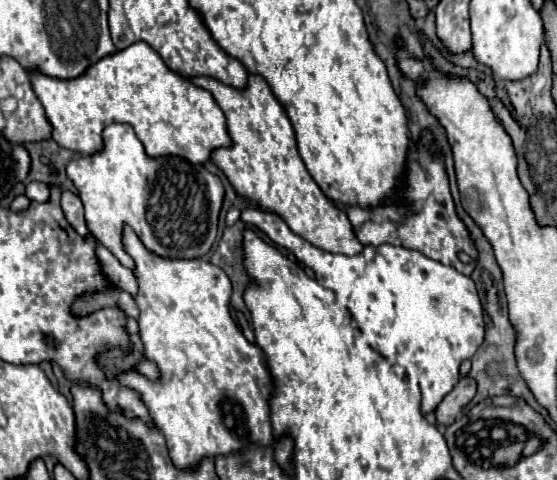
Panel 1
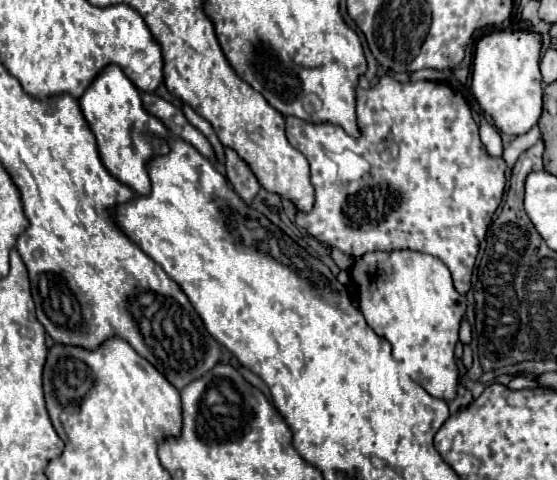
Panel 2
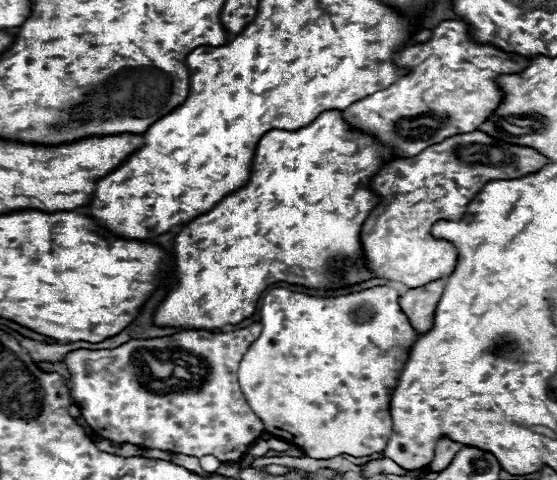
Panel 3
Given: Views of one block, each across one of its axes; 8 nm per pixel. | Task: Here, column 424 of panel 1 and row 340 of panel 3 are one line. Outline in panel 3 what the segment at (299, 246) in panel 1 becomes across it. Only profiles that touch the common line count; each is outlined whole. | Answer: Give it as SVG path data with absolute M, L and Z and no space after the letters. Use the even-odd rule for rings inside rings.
M380 286L380 288L372 288L372 290L352 292L352 294L346 294L346 296L336 296L336 298L316 298L316 296L306 296L306 294L300 294L300 292L290 292L286 288L274 288L274 290L268 290L262 298L260 322L262 322L262 334L244 354L244 360L242 360L240 370L238 370L238 380L240 380L240 388L244 392L248 406L266 424L266 432L274 434L276 438L288 440L288 444L300 448L306 456L316 458L316 460L326 460L326 458L332 458L332 456L338 456L338 454L370 456L374 452L382 452L388 444L390 434L392 434L390 398L392 398L392 392L398 384L398 376L404 370L404 364L408 360L410 346L418 338L418 334L414 332L414 328L410 326L406 314L402 312L402 308L398 304L398 290L394 290L390 286Z

